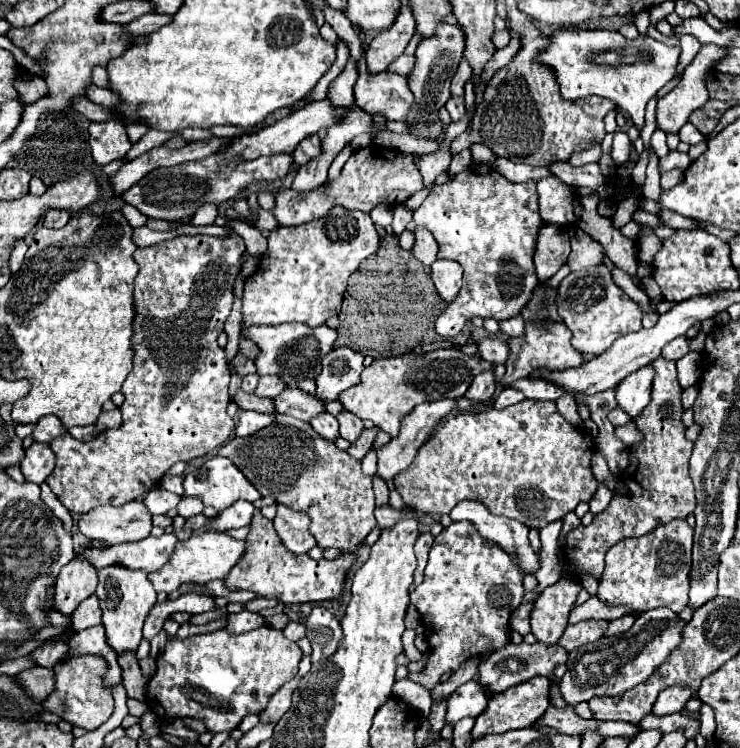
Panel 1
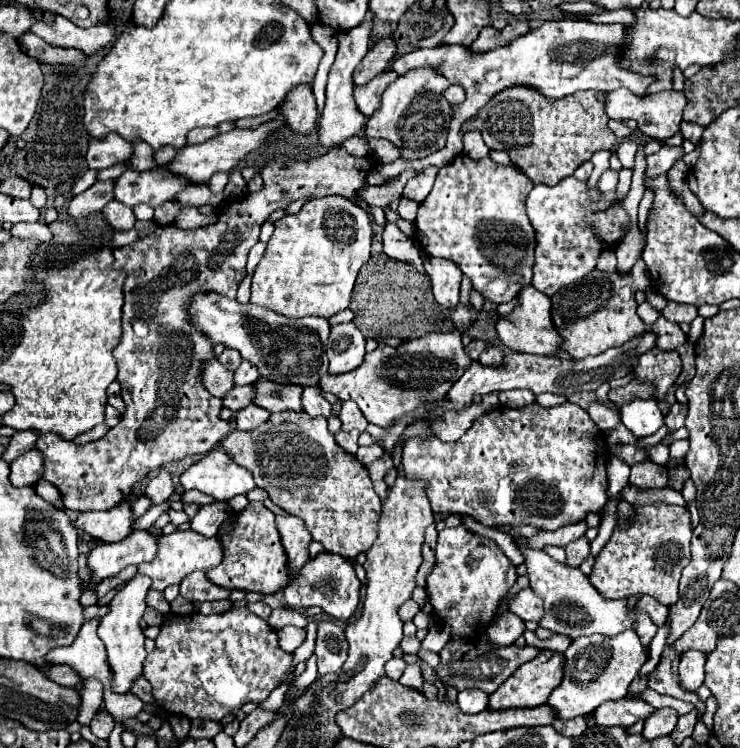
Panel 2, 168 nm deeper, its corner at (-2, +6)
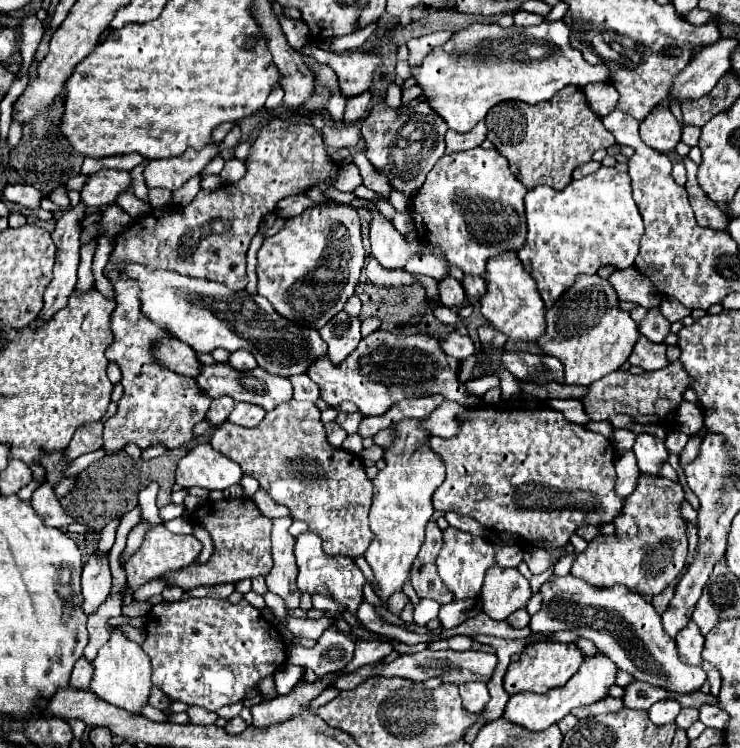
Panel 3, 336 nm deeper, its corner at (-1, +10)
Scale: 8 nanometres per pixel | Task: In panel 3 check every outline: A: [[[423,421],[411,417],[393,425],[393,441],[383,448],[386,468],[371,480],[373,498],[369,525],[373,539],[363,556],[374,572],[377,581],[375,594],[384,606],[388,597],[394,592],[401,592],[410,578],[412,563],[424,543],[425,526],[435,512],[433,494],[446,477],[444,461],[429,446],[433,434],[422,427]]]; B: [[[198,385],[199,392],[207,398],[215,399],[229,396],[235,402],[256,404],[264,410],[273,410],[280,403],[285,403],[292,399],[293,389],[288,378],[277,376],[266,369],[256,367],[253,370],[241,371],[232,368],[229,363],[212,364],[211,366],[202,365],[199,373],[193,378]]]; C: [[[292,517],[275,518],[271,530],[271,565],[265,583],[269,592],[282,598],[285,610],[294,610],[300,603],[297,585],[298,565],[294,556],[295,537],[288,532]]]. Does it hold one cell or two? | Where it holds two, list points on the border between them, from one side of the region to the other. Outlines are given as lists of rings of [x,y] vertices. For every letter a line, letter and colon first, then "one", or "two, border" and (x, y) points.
A: one
B: one
C: one

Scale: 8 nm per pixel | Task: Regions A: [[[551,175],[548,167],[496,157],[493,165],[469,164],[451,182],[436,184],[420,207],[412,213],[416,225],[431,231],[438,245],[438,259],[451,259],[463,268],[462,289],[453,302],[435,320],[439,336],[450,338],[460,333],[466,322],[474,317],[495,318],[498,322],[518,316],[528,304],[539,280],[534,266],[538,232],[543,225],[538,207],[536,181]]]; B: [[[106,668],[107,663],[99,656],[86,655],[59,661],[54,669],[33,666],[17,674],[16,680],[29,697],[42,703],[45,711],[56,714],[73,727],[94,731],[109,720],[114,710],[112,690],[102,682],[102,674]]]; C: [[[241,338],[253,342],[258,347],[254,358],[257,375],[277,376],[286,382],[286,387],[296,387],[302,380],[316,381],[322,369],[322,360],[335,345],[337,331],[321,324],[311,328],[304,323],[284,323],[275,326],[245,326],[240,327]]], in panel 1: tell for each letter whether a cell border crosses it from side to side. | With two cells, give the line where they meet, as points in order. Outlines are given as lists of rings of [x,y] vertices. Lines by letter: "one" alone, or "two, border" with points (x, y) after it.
A: two, border (492, 165), (494, 169), (510, 181), (520, 182), (526, 179), (533, 179), (535, 181)
B: two, border (54, 669), (53, 690), (43, 702)
C: one

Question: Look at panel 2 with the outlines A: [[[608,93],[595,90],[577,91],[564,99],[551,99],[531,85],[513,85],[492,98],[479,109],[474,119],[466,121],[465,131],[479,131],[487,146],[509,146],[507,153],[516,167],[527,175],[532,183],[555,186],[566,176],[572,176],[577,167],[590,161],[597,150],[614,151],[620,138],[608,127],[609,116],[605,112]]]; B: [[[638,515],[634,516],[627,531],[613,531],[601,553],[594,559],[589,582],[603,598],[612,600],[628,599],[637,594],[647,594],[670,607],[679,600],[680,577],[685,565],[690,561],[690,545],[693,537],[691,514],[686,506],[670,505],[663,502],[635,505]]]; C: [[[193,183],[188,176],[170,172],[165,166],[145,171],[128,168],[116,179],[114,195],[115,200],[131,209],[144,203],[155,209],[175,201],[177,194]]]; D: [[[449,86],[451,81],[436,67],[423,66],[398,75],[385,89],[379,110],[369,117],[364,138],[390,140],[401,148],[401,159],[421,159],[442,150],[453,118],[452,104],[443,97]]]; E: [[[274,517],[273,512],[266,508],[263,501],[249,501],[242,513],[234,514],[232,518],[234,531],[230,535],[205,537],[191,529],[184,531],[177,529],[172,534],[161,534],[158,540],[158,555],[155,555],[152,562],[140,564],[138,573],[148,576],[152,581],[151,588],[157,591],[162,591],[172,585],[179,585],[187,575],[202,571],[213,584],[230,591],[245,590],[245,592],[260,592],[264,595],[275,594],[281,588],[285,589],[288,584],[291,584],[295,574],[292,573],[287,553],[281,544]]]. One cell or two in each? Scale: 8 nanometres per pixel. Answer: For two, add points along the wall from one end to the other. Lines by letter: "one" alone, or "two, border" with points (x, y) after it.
A: one
B: one
C: one
D: one
E: two, border (220, 537), (219, 543), (222, 546), (223, 552), (222, 562), (205, 572)

